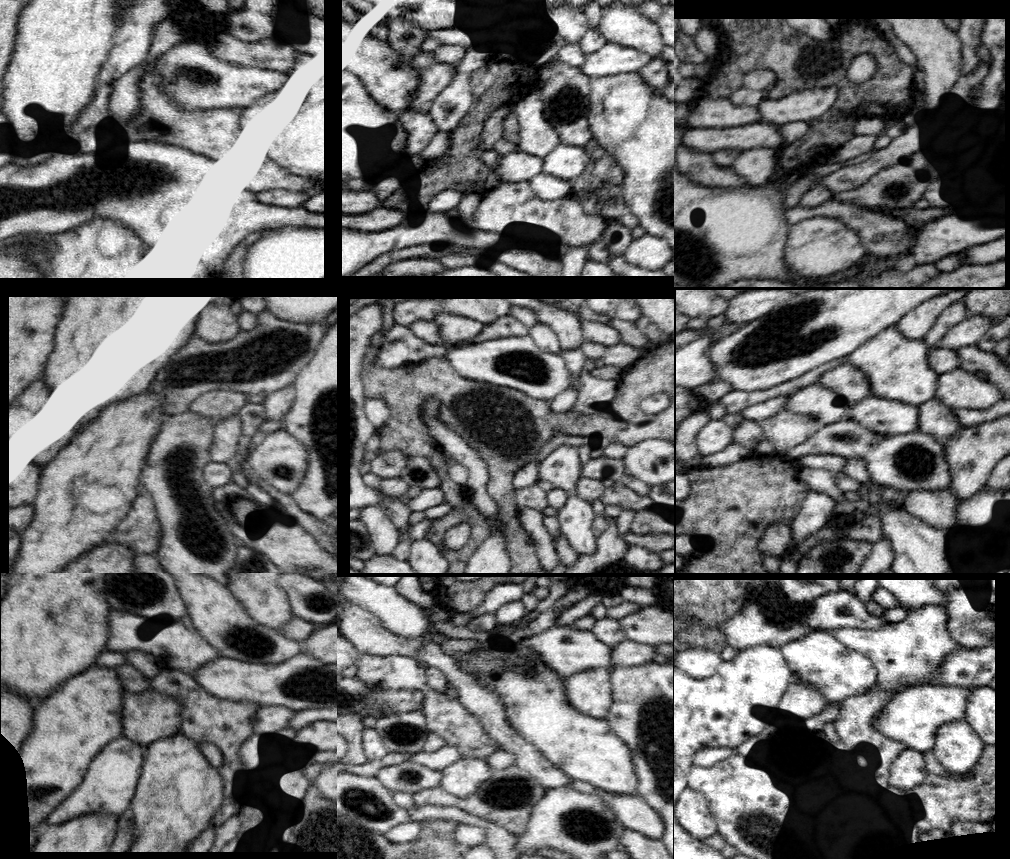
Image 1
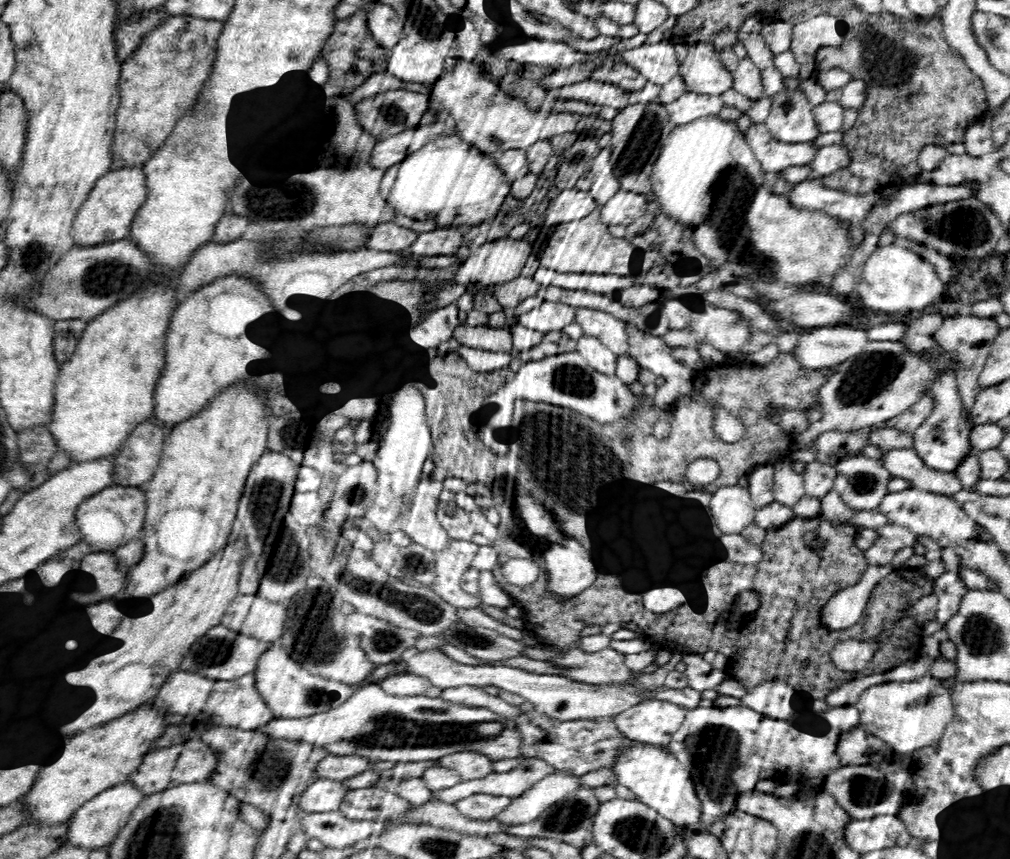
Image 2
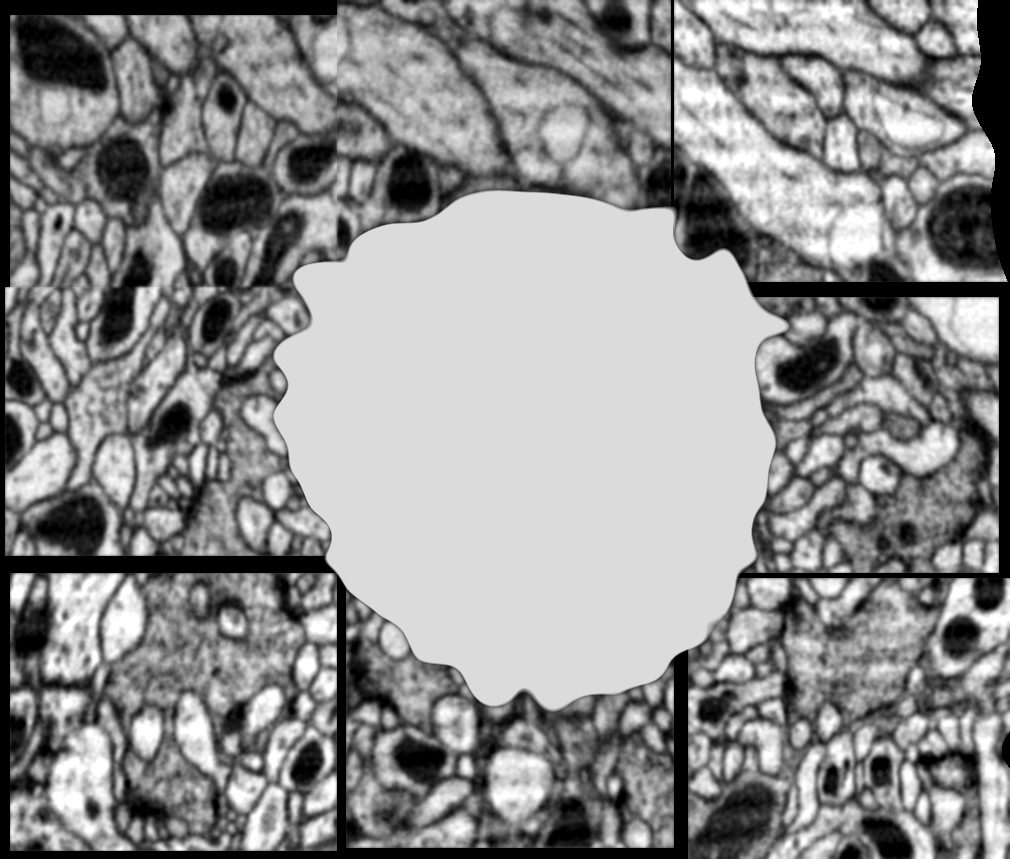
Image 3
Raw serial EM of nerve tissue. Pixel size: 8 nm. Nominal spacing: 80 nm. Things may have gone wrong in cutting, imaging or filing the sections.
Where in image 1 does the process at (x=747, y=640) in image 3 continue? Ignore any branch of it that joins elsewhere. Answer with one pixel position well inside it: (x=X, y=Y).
(x=621, y=24)

